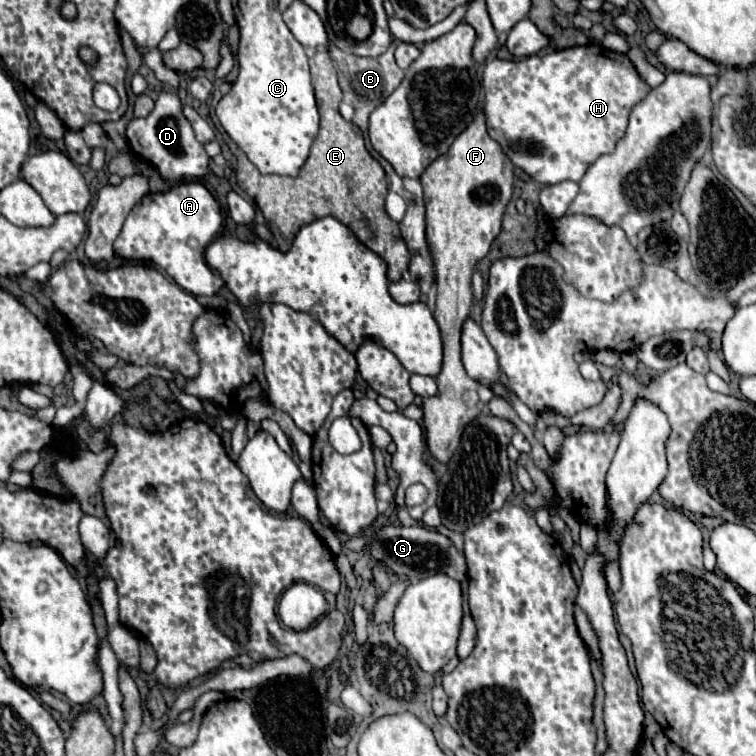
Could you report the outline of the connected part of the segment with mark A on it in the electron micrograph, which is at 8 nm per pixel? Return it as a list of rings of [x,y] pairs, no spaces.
[[[181,182],[169,192],[147,194],[125,218],[115,240],[115,254],[125,260],[149,260],[163,268],[185,292],[213,296],[223,288],[221,276],[205,262],[205,248],[219,234],[221,208],[201,182]]]

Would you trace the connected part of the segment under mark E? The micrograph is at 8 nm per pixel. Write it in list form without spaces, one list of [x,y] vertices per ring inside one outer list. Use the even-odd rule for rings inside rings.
[[[317,48],[317,54],[309,58],[309,64],[311,64],[311,76],[313,76],[321,126],[305,166],[295,178],[275,176],[275,174],[263,176],[241,150],[235,150],[235,156],[239,160],[237,184],[257,202],[267,224],[275,228],[273,229],[275,244],[281,252],[287,252],[291,248],[293,238],[301,226],[313,222],[315,218],[335,216],[337,220],[347,224],[367,248],[371,248],[375,254],[379,254],[387,262],[389,280],[401,280],[403,272],[409,266],[411,256],[409,256],[407,244],[397,242],[399,224],[391,220],[389,214],[385,212],[385,196],[389,192],[385,170],[367,152],[361,130],[339,114],[341,88],[337,84],[335,64],[327,48]]]

